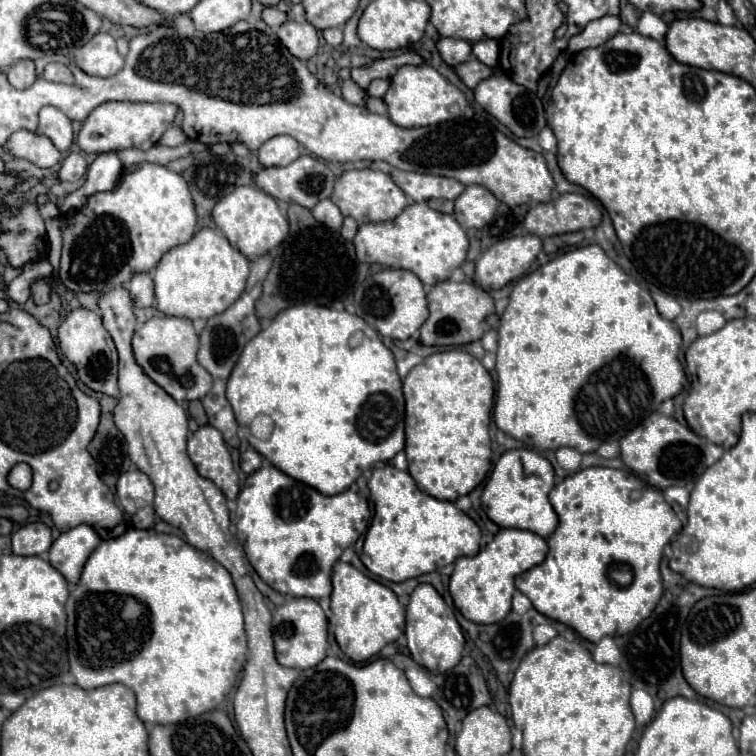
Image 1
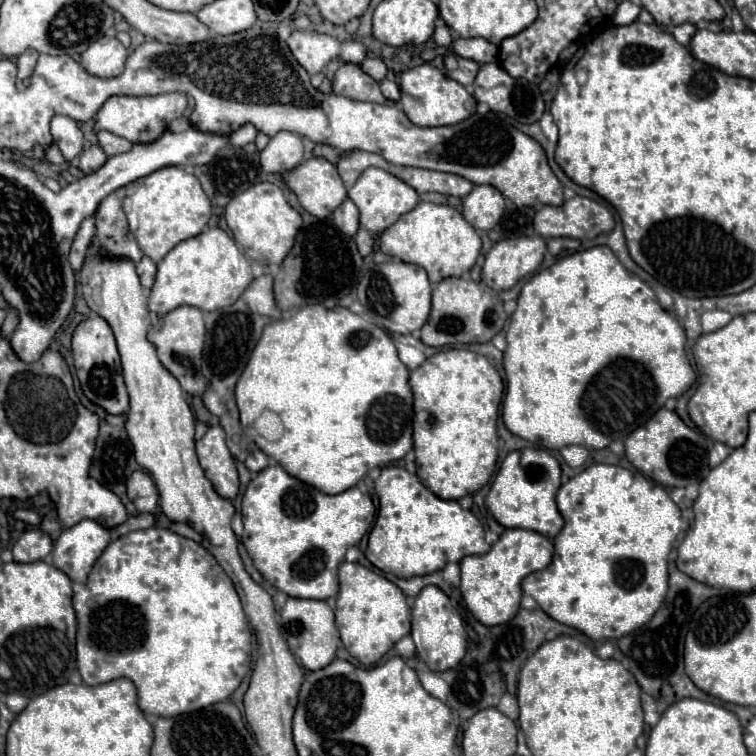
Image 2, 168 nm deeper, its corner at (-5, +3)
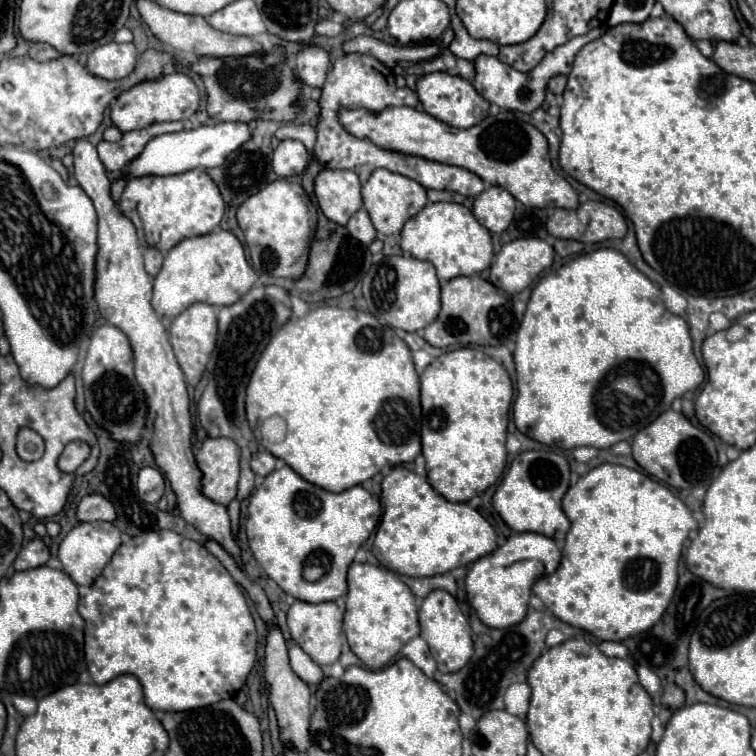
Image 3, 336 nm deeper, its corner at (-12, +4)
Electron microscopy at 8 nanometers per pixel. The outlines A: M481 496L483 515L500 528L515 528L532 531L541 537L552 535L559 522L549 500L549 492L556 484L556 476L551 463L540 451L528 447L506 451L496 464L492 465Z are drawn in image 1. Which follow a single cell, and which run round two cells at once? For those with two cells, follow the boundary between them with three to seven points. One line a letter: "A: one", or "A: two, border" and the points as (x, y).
A: one

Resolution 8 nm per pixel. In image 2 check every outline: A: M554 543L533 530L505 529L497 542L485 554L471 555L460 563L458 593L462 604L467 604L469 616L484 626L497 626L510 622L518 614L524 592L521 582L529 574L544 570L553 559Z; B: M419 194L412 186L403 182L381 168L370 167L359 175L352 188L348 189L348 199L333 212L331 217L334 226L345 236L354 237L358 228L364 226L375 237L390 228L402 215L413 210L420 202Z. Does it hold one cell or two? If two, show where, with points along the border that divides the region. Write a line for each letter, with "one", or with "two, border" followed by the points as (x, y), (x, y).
A: one
B: two, border (348, 199), (359, 212), (360, 225)

